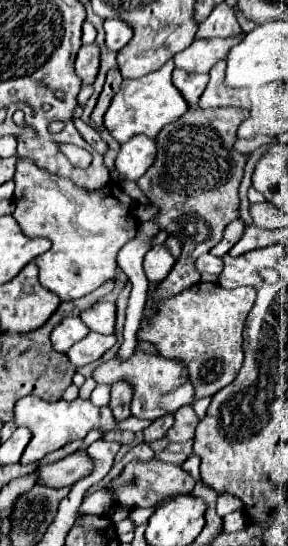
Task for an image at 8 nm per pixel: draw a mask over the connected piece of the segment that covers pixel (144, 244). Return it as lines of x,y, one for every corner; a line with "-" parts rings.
143,222
139,226
137,236
127,242
121,252
119,252
119,268
125,272
125,276
129,278
133,290
129,296
129,306
127,306
127,320
125,320
125,330
123,330
123,344
119,348
119,356
127,358
131,356
131,350
135,350
137,340
135,340
135,332
139,328
139,320
143,314
143,306
145,306
145,296
147,296
147,278
143,272
143,256
147,254
147,250
151,248
149,242
153,242
155,234
161,228
155,222

